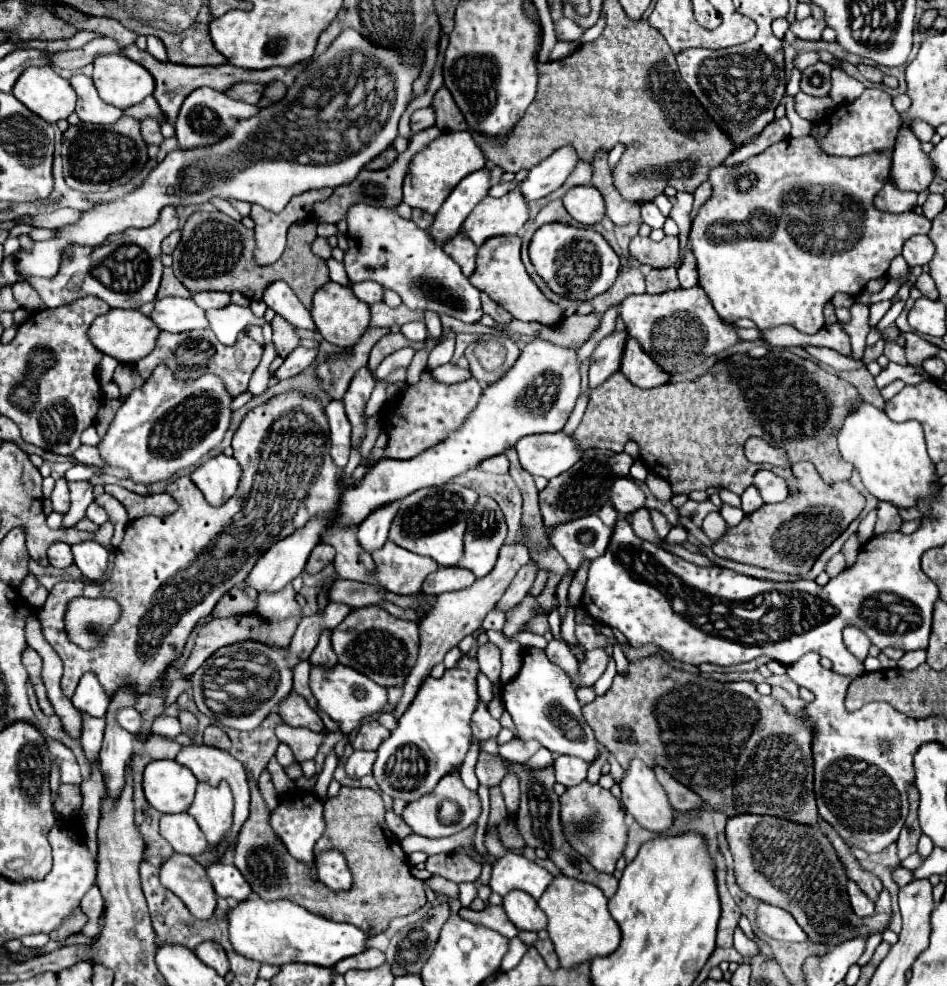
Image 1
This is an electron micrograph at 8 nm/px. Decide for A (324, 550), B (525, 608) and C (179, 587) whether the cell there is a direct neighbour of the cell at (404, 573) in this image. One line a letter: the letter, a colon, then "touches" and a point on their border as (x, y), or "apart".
A: apart
B: apart
C: touches (371, 570)

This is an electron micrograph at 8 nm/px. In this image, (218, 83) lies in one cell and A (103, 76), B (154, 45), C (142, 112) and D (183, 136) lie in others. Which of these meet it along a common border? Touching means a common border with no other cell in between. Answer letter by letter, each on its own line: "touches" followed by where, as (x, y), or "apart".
A: touches (144, 68)
B: touches (155, 56)
C: touches (161, 107)
D: touches (192, 92)

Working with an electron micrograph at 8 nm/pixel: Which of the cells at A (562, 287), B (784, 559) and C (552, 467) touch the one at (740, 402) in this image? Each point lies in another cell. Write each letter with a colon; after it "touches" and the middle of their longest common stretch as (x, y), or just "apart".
A: apart
B: touches (824, 481)
C: touches (575, 444)

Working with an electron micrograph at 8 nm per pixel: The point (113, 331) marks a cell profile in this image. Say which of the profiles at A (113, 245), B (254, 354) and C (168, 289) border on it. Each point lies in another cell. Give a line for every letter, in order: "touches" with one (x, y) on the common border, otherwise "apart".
A: touches (125, 308)
B: touches (150, 351)
C: apart

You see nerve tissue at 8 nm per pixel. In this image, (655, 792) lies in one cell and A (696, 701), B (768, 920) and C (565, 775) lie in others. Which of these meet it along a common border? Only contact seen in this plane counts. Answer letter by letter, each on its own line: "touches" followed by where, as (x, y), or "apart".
A: touches (638, 758)
B: apart
C: apart

